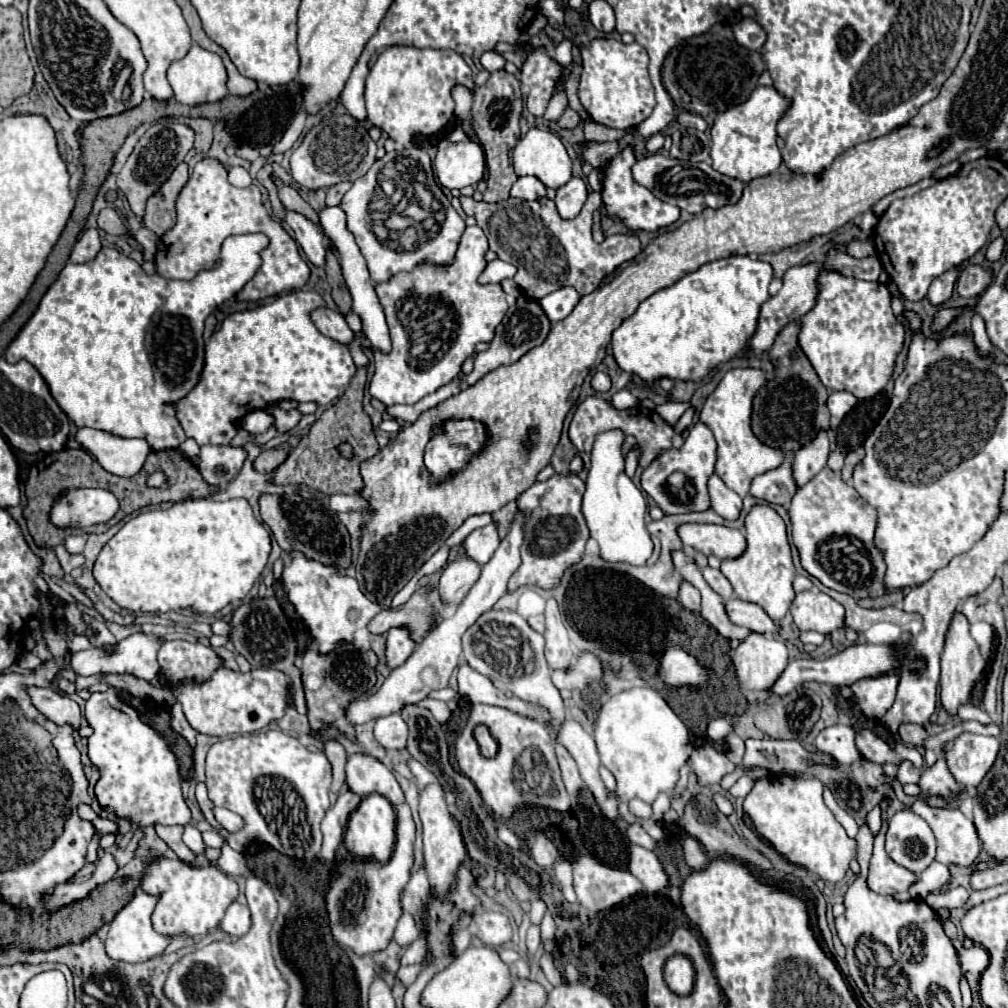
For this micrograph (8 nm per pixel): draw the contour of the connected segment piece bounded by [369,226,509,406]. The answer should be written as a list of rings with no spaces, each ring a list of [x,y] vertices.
[[[469,226],[461,236],[455,262],[449,268],[425,266],[375,286],[387,318],[391,350],[375,352],[375,372],[369,382],[369,394],[373,398],[385,406],[415,404],[457,378],[463,360],[473,354],[475,346],[493,338],[509,306],[507,294],[499,284],[483,286],[477,282],[487,264],[483,258],[487,248],[483,230],[479,226]]]

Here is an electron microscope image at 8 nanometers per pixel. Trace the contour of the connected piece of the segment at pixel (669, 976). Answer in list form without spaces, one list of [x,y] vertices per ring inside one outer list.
[[[671,956],[665,964],[665,982],[679,996],[689,996],[693,990],[693,964],[685,956]]]

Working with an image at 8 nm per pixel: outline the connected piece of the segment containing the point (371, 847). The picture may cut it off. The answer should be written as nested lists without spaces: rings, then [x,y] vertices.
[[[381,794],[363,796],[359,806],[351,812],[345,848],[353,856],[373,856],[375,860],[389,860],[393,852],[393,806]]]

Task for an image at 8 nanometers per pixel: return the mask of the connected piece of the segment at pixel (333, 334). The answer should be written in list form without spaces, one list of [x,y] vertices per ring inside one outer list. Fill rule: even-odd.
[[[325,306],[315,308],[311,312],[311,320],[321,334],[325,334],[325,336],[329,336],[341,344],[349,344],[353,340],[353,332],[349,330],[345,318],[331,308],[325,308]]]

